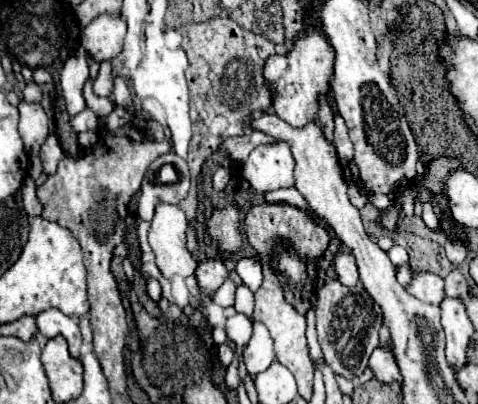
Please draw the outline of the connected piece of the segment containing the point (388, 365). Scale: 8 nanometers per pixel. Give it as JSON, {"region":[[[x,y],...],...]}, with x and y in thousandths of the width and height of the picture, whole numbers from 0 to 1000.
{"region":[[[791,856],[782,866],[782,876],[774,881],[770,906],[782,916],[787,941],[795,941],[803,950],[824,950],[824,946],[837,950],[837,916],[828,906],[828,891],[824,891],[816,861]]]}

